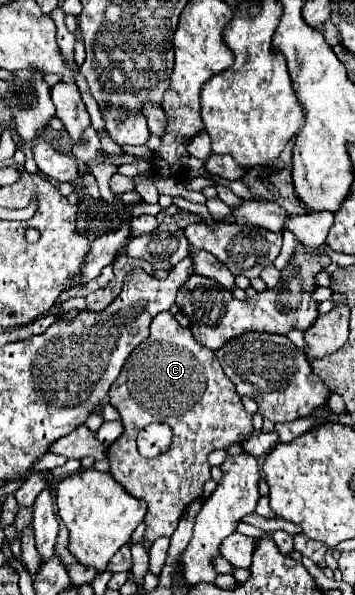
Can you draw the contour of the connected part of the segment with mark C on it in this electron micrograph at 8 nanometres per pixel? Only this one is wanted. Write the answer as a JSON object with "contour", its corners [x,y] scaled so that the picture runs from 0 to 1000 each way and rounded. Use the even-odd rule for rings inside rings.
{"contour":[[[451,524],[428,538],[423,565],[394,582],[383,582],[383,592],[372,592],[372,598],[361,598],[327,645],[315,645],[304,659],[304,672],[338,692],[349,713],[344,733],[299,760],[299,770],[310,773],[310,797],[332,813],[344,813],[361,830],[417,847],[417,861],[406,871],[406,908],[434,911],[451,901],[485,901],[501,884],[501,874],[518,867],[524,850],[569,834],[569,820],[592,807],[597,783],[586,776],[586,763],[614,753],[642,756],[654,750],[682,746],[715,726],[710,696],[687,689],[676,666],[665,666],[654,642],[620,618],[608,595],[592,585],[575,585],[541,565],[535,551],[513,551],[479,524]],[[400,709],[468,709],[485,719],[490,736],[473,760],[445,770],[394,766],[394,760],[383,756],[383,733],[389,713]]]}

